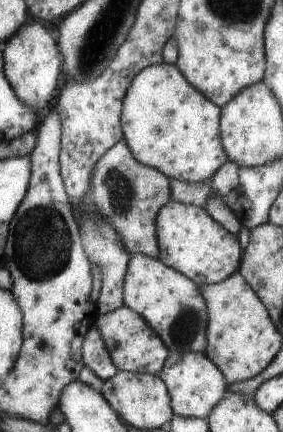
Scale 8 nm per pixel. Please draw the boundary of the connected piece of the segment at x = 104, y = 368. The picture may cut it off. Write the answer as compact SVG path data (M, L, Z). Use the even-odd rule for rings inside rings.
M88 324L86 332L84 332L82 360L84 360L84 366L90 368L102 380L112 378L118 372L118 368L114 366L108 350L106 350L102 334L98 332L98 328L94 324Z

